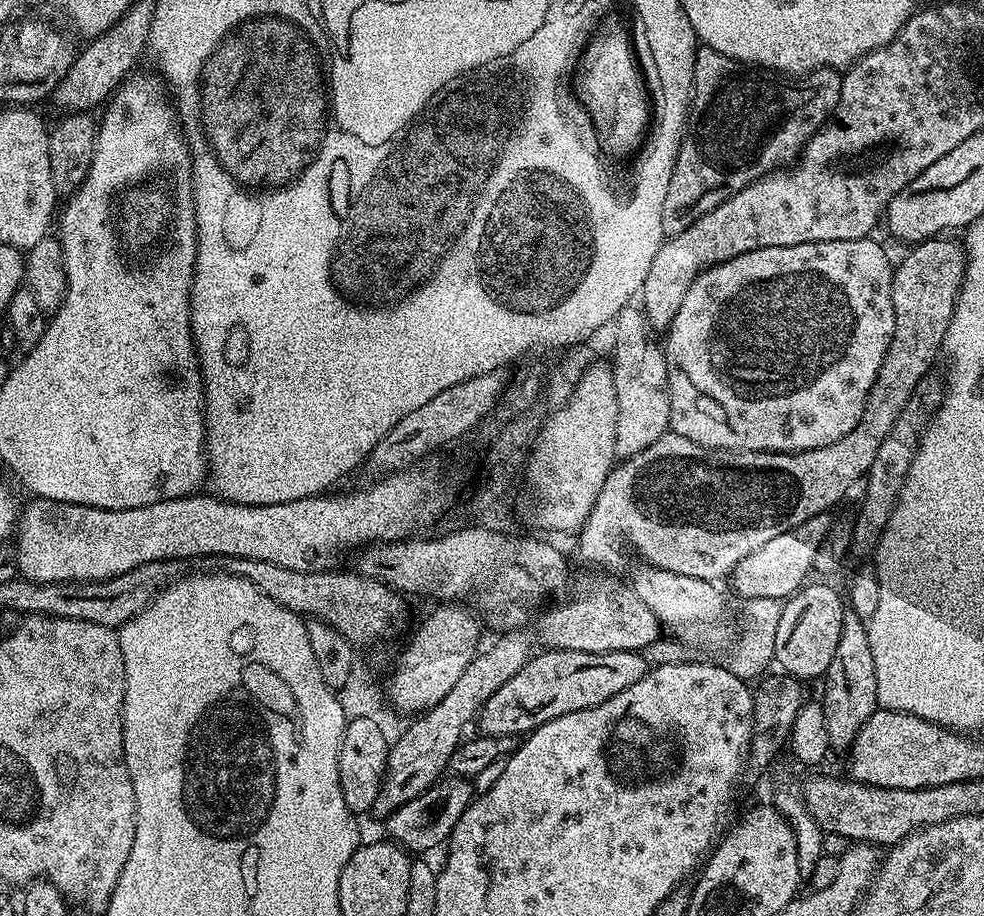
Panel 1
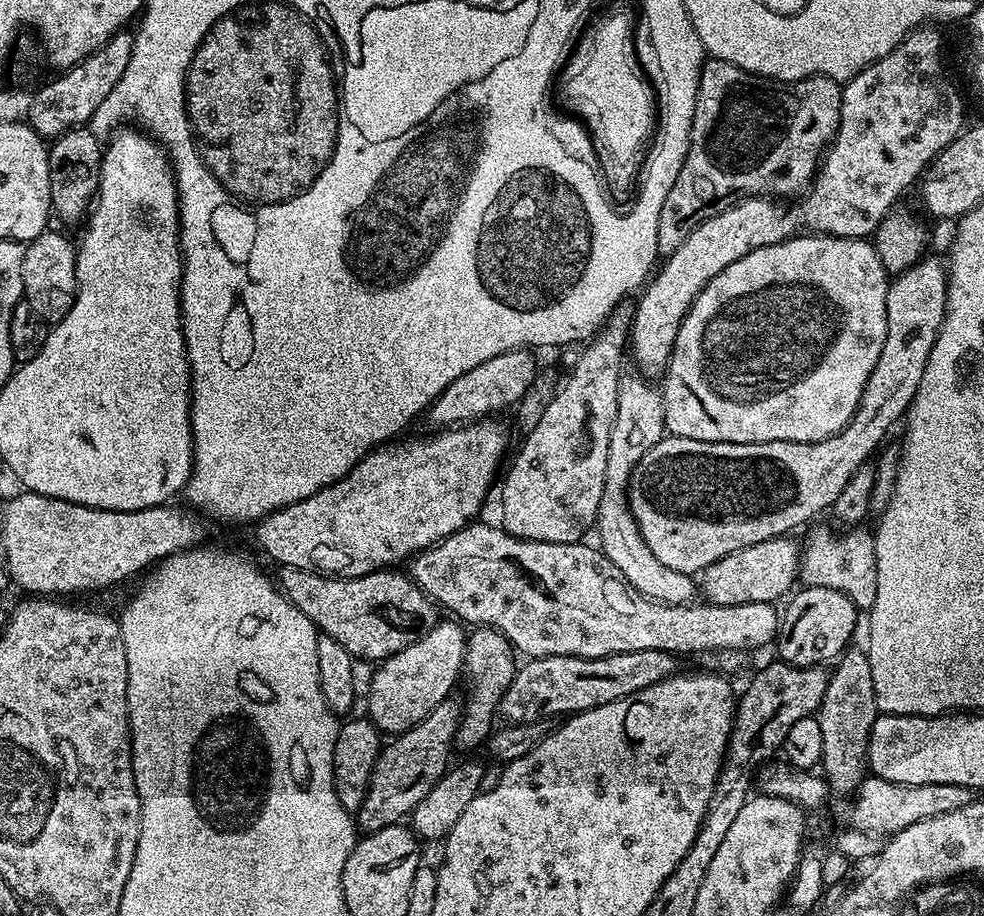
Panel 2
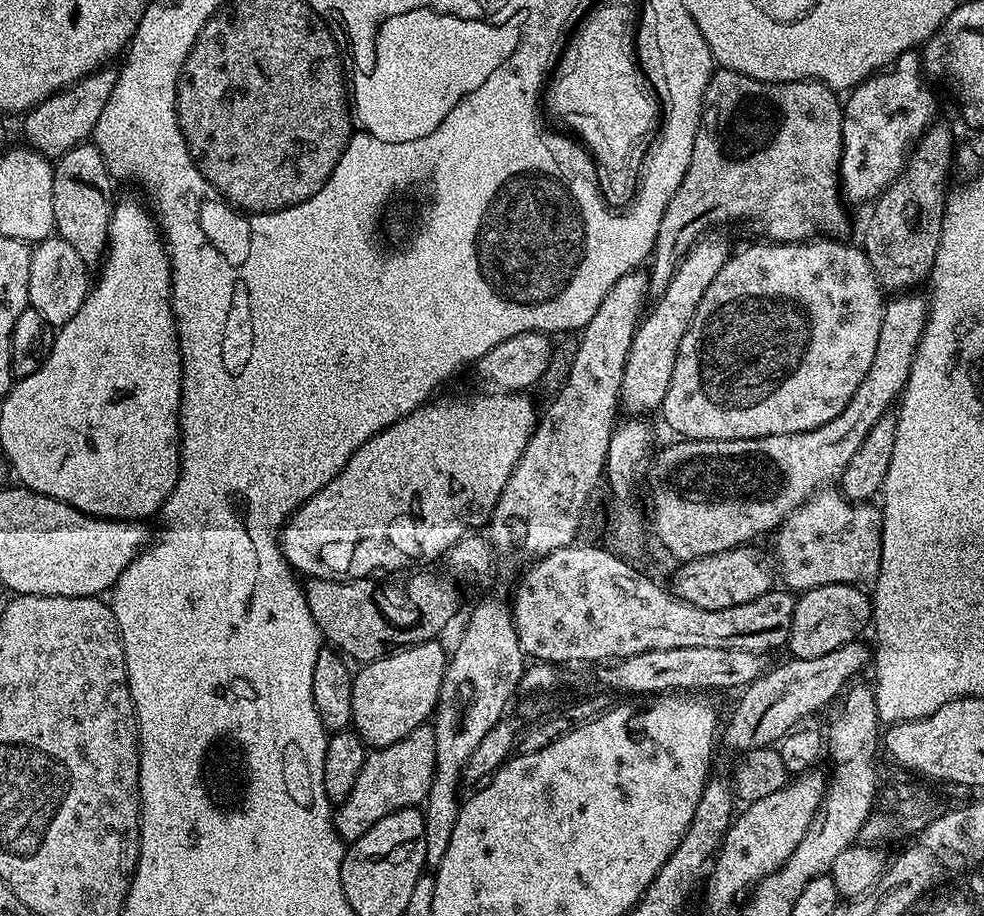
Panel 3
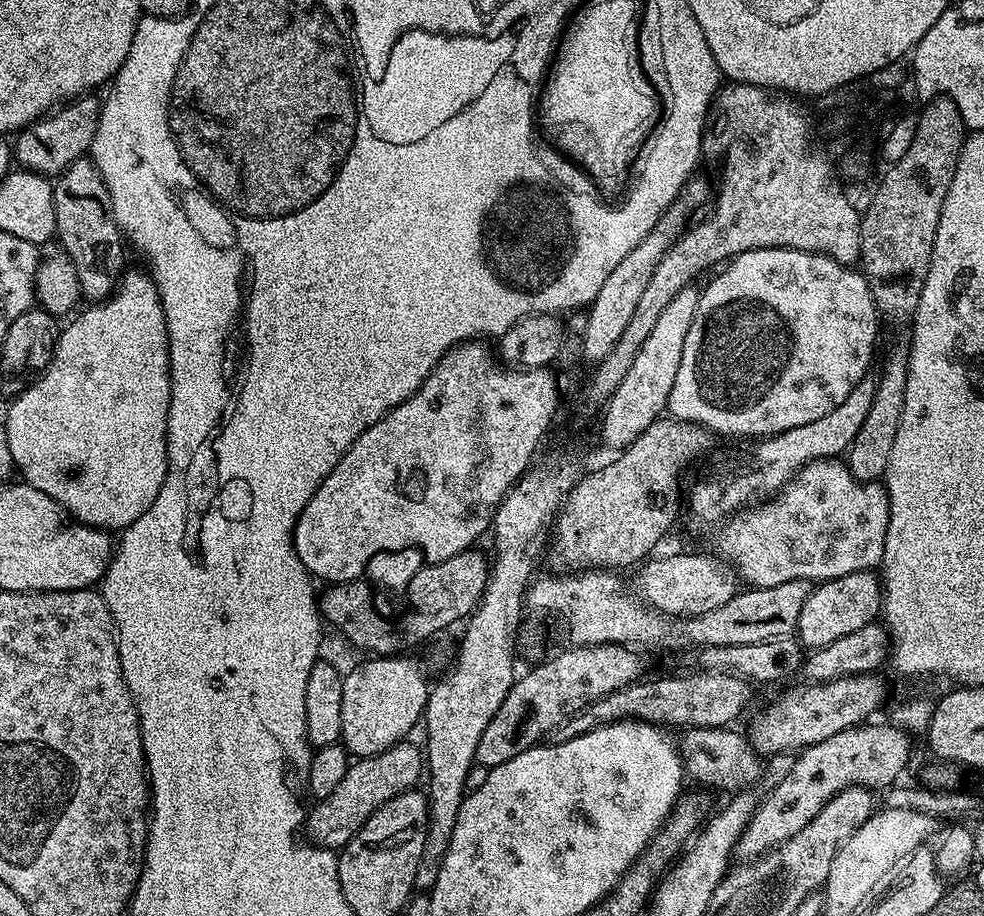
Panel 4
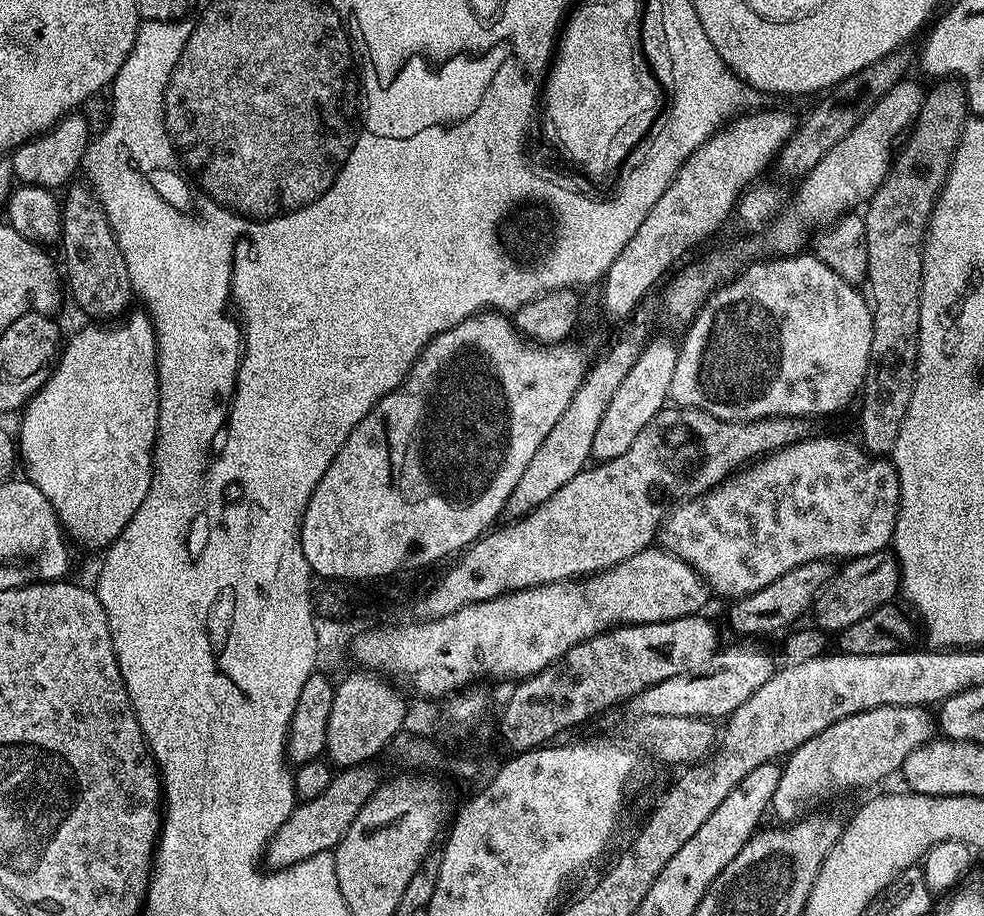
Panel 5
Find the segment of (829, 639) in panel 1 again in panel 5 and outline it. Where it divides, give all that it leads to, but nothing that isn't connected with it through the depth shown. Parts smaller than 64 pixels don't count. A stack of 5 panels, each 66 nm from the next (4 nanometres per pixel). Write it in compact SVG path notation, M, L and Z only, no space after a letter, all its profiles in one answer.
M891 551L875 552L847 561L824 585L814 605L815 627L828 634L839 634L846 626L862 622L874 610L891 605L900 590L900 562Z

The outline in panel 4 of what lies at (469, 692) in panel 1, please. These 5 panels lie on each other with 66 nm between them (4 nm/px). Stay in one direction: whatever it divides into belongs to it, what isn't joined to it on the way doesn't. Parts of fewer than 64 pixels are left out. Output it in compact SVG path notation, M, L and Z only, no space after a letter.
M401 742L384 752L373 756L362 756L353 759L346 770L346 778L338 782L338 790L324 800L316 800L306 816L307 839L317 848L343 850L350 838L362 830L362 826L390 798L403 792L413 791L421 783L426 760L414 745Z

